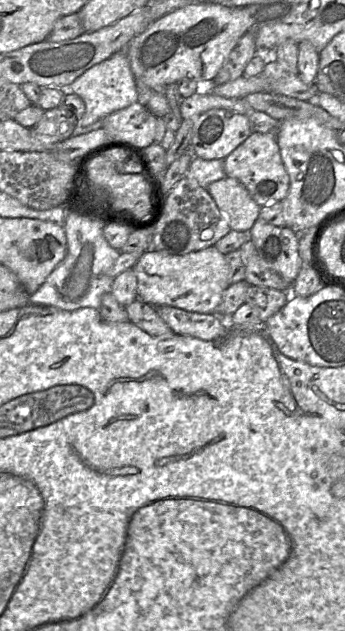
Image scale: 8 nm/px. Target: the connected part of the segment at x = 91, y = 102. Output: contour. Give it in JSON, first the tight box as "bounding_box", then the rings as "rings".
{"bounding_box":[66,45,138,127],"rings":[[[128,45],[125,49],[113,53],[109,58],[88,69],[66,89],[66,94],[77,94],[85,103],[85,113],[76,127],[93,125],[98,120],[103,120],[109,114],[124,109],[138,102],[136,81],[129,64],[127,55]]]}

